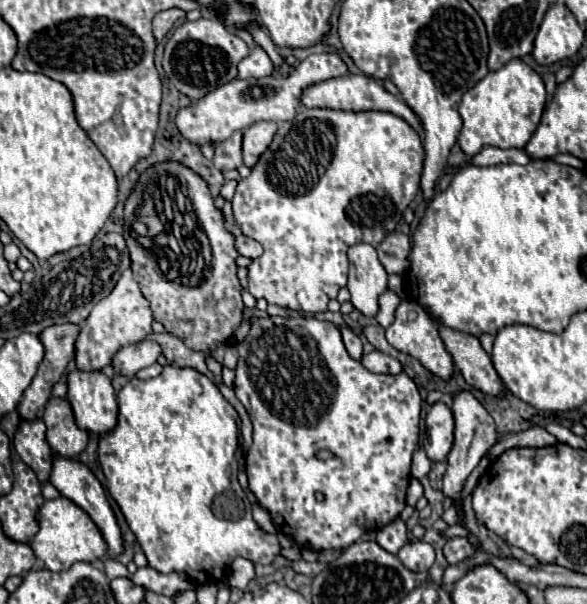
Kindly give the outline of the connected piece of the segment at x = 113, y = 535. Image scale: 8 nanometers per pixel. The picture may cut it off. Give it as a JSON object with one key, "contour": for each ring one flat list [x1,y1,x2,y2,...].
{"contour":[[55,457,55,463,53,463,53,473,51,473,51,479,49,479,67,499,71,499,75,505,79,505,93,521,95,525,99,527,103,539,107,541,109,545,109,557,117,557,121,551,123,551,123,537,121,537,121,529,117,525,117,519,115,519,115,513,105,497,105,491,101,487,101,483,97,481,97,477,89,471,87,465,83,463,77,463,77,461,71,461,71,459,63,459,63,457]]}

